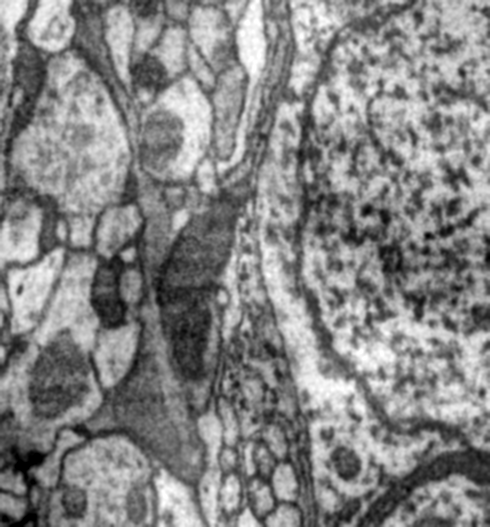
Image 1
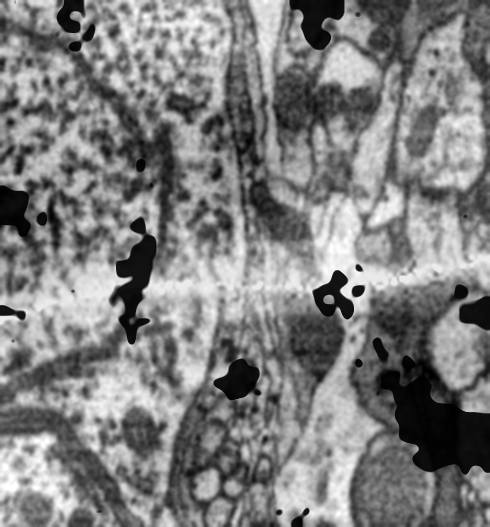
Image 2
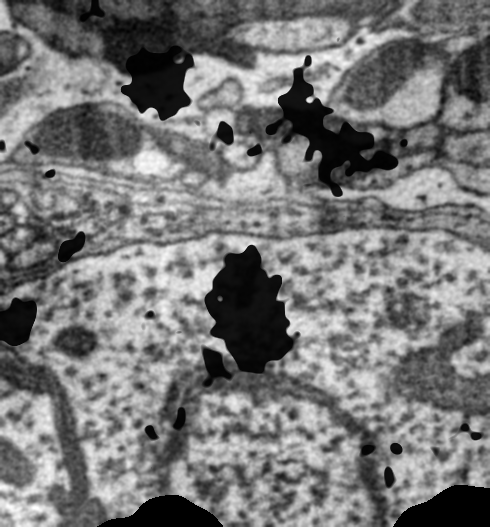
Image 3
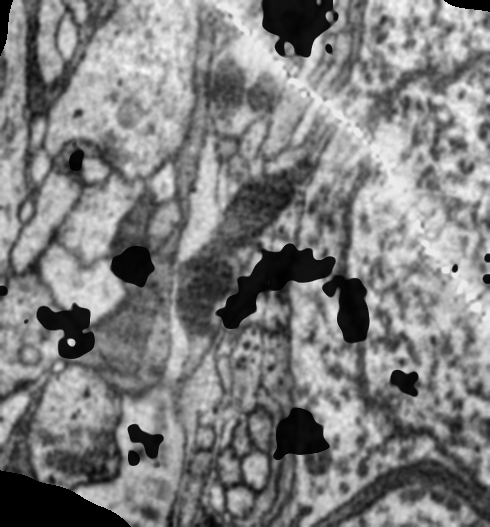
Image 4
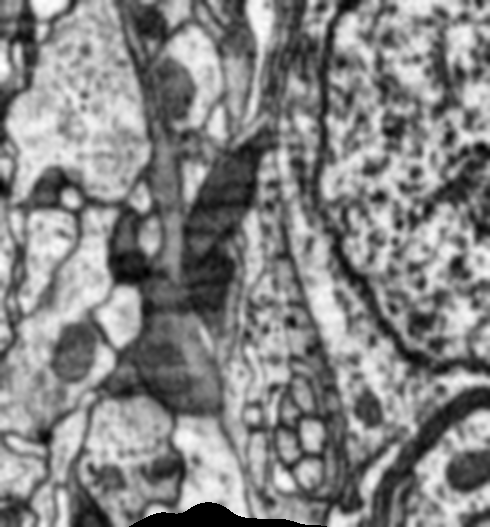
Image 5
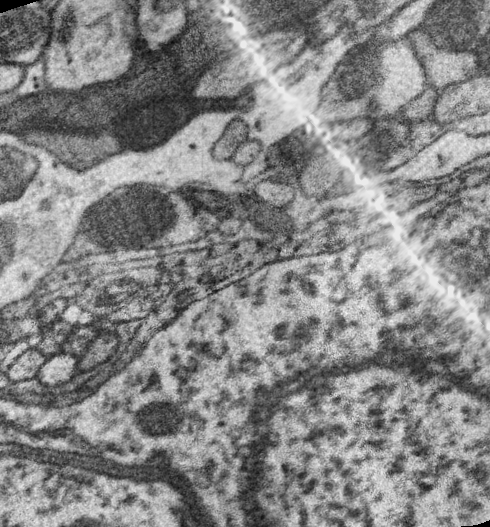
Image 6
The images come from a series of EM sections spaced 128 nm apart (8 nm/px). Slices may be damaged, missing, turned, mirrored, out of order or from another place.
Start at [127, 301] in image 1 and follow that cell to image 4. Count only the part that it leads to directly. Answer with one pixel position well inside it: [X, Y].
[164, 221]

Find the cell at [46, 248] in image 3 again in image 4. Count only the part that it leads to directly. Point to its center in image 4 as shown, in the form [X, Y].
[260, 426]

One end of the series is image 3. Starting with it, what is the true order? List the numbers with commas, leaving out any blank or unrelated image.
3, 6, 2, 4, 5, 1

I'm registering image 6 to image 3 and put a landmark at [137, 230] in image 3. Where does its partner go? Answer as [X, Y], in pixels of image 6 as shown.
[194, 289]

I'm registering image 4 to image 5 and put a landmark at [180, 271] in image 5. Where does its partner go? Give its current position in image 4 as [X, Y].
[181, 274]

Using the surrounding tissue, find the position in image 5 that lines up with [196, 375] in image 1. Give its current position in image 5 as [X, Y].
[222, 331]

